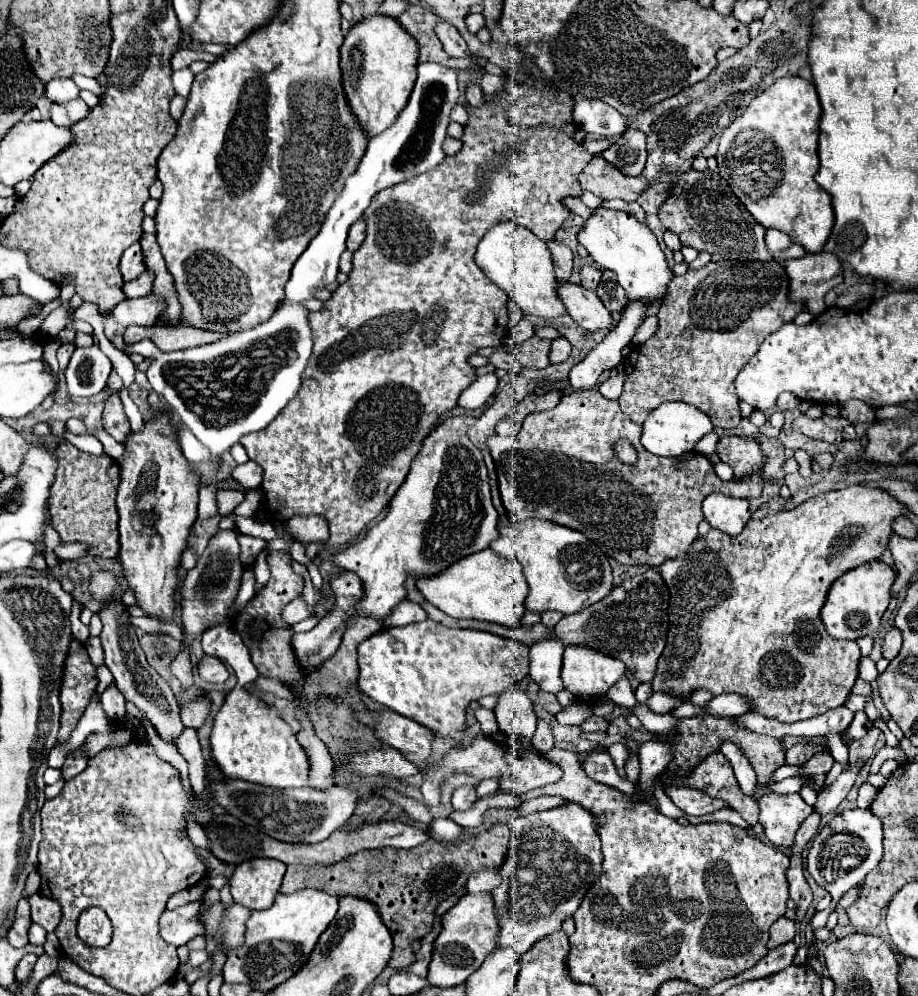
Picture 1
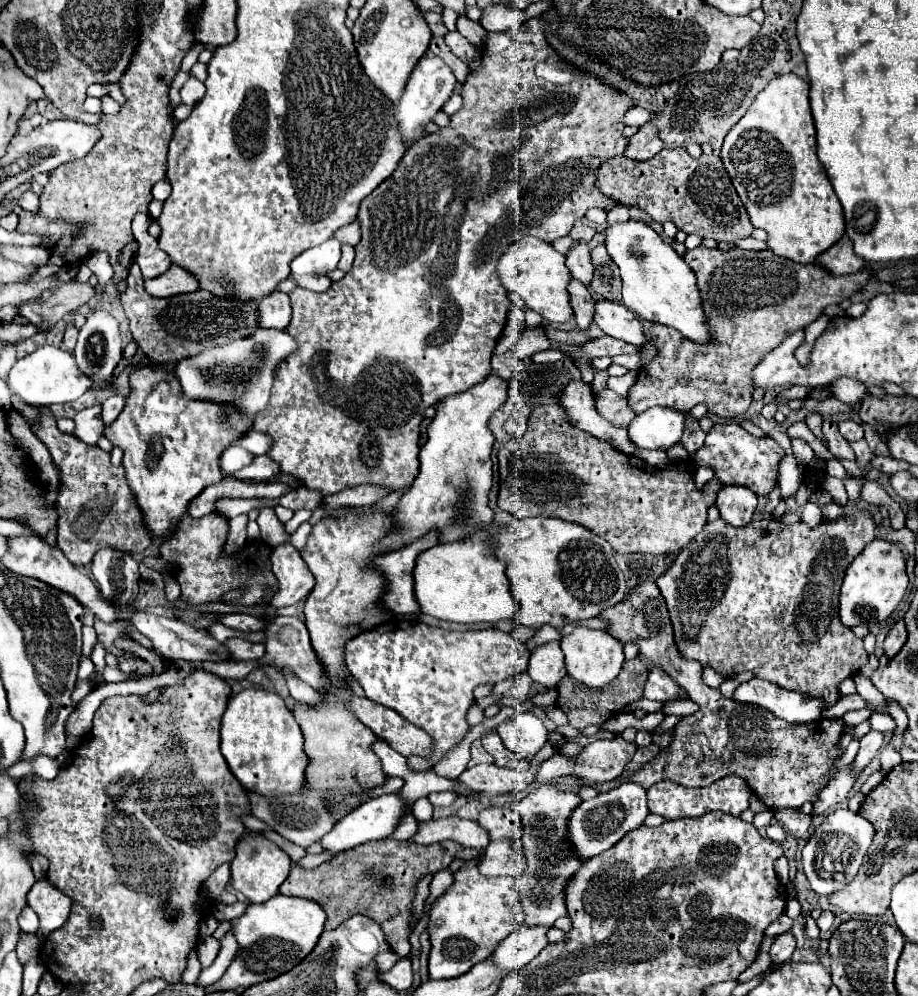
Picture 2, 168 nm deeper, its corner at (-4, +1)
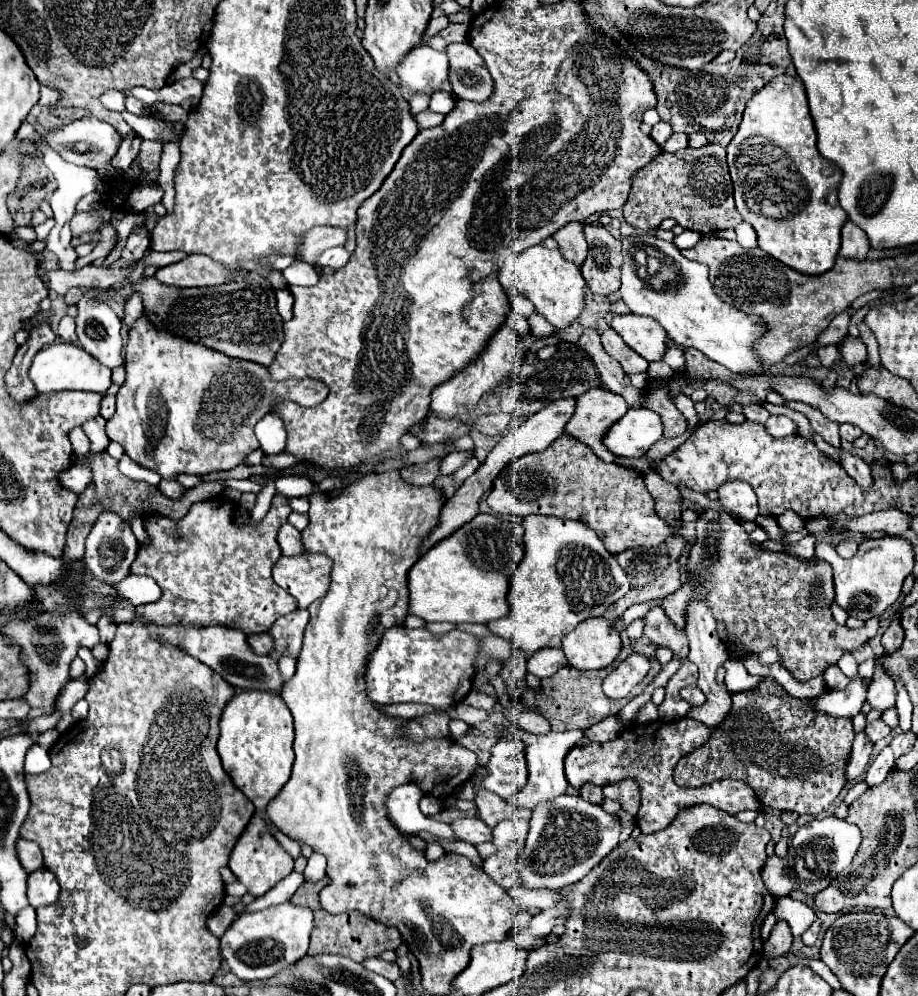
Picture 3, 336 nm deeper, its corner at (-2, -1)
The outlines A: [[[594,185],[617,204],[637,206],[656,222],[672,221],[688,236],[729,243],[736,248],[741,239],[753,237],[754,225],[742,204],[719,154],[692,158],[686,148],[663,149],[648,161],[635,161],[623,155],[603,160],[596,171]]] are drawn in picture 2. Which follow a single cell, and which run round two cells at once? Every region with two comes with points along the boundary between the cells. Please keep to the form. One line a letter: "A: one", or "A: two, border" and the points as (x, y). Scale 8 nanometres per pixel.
A: one

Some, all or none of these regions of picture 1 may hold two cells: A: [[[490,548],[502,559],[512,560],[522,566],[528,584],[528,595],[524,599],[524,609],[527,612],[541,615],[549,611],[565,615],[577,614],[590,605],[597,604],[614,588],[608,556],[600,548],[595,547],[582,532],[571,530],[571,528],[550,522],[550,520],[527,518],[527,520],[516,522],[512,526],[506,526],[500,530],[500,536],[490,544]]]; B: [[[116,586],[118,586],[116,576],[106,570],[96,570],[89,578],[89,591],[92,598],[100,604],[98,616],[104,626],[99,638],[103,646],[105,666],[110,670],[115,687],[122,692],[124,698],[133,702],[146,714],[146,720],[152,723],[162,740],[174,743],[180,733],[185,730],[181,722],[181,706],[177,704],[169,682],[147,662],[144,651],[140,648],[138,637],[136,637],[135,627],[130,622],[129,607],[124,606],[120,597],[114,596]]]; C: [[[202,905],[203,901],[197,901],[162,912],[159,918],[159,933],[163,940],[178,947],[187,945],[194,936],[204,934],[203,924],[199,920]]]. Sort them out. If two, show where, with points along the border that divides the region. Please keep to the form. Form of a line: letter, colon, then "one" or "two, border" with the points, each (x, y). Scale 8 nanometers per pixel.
A: one
B: one
C: one

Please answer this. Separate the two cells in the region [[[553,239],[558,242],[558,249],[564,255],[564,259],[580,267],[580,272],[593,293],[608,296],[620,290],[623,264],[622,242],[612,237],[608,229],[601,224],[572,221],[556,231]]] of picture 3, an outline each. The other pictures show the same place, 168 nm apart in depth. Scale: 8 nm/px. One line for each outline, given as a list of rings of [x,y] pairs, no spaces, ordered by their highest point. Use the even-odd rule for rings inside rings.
[[[572,221],[553,235],[553,239],[558,242],[558,249],[564,255],[564,259],[575,263],[578,267],[582,266],[588,252],[583,224],[583,222]]]
[[[585,222],[583,233],[588,244],[587,257],[580,267],[587,286],[595,294],[610,295],[620,290],[623,264],[622,242],[601,224]]]

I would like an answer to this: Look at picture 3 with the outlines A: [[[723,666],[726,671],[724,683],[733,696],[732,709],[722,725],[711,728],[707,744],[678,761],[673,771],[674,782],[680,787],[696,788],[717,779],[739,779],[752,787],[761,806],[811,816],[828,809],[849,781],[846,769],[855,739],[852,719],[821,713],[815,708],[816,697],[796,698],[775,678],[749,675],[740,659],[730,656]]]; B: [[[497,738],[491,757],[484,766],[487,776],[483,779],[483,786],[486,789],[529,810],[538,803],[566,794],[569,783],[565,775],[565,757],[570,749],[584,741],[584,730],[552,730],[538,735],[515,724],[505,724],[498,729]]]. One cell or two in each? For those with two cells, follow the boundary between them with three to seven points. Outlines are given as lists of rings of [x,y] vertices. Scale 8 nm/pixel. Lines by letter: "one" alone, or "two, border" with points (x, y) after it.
A: two, border (761, 678), (751, 688), (732, 695)
B: two, border (498, 739), (501, 736), (514, 736), (524, 747), (527, 781), (516, 796), (508, 799)

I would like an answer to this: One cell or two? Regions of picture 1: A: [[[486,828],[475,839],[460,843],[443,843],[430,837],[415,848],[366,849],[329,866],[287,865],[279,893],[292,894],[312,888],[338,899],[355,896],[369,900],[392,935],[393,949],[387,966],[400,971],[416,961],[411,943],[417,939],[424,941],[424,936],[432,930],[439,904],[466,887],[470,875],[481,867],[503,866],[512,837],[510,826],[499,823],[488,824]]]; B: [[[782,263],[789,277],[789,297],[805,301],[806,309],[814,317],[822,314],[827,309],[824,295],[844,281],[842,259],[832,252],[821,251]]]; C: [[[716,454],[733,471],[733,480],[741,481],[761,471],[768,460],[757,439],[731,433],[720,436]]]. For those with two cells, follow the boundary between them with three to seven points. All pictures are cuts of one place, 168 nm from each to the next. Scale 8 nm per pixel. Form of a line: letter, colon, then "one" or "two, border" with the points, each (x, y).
A: one
B: one
C: one

